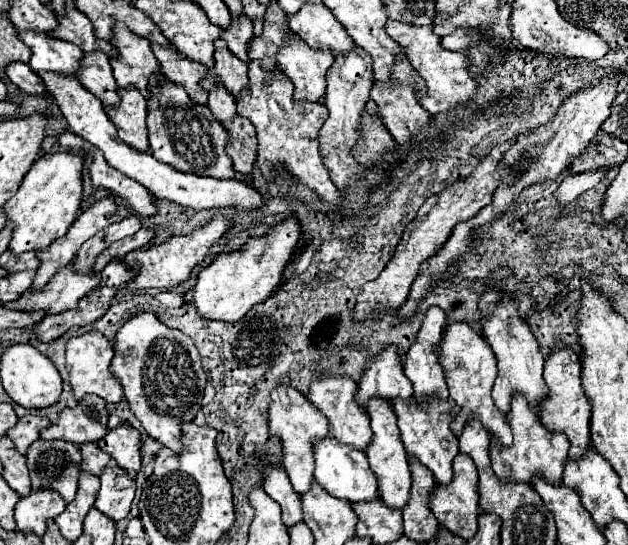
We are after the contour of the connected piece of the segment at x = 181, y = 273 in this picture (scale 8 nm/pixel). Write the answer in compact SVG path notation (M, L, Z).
M216 214L208 224L196 228L194 232L190 232L186 236L172 236L168 242L130 252L124 260L126 260L126 264L138 262L140 264L140 272L138 272L138 276L130 284L126 284L126 288L128 290L146 290L146 288L166 288L166 290L172 290L172 288L176 288L178 284L182 284L182 282L186 282L190 278L192 268L198 266L204 260L204 256L208 254L210 246L216 240L220 240L220 236L230 226L232 226L232 222L228 218L224 218L222 214Z

